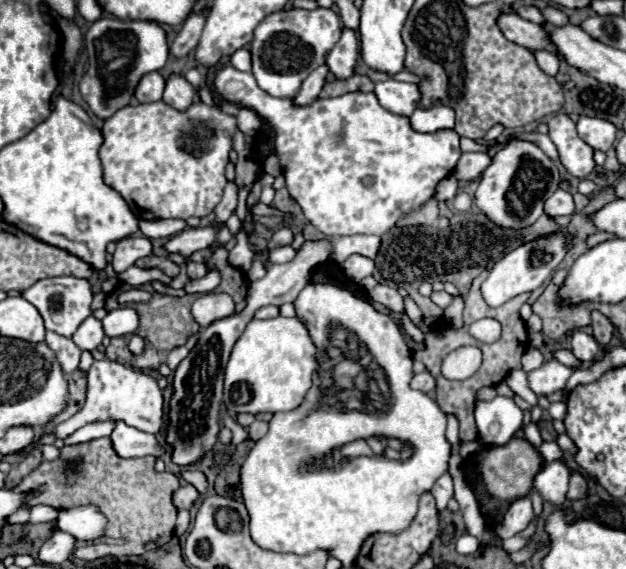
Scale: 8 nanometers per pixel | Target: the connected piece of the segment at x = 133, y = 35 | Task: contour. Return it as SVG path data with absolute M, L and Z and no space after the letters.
M100 18L86 30L84 44L88 52L88 70L80 80L80 94L100 120L108 120L114 112L126 108L138 82L146 74L160 70L168 60L166 32L152 20Z

